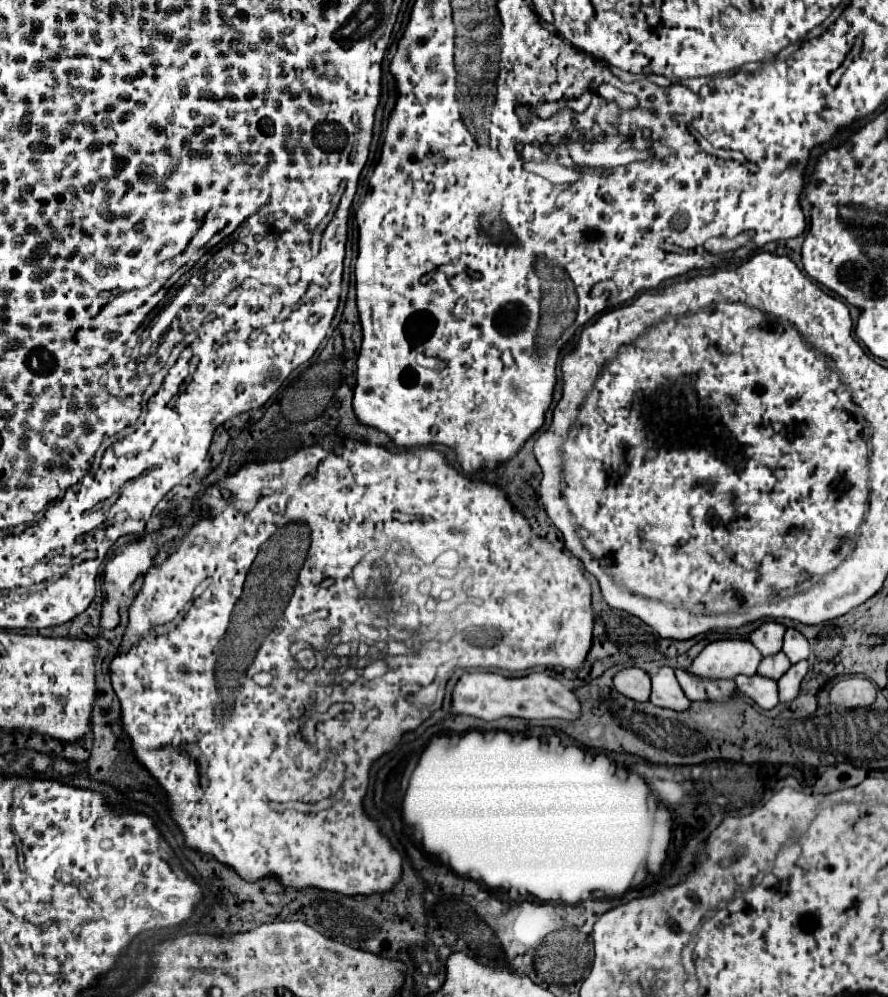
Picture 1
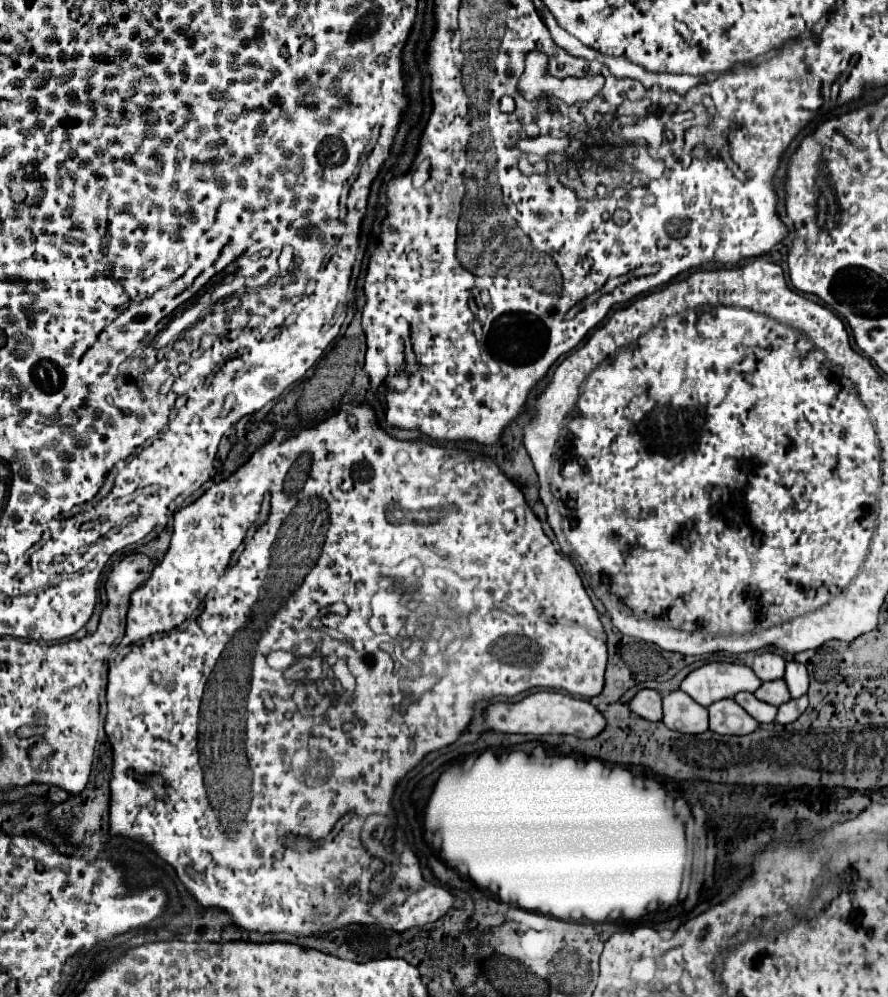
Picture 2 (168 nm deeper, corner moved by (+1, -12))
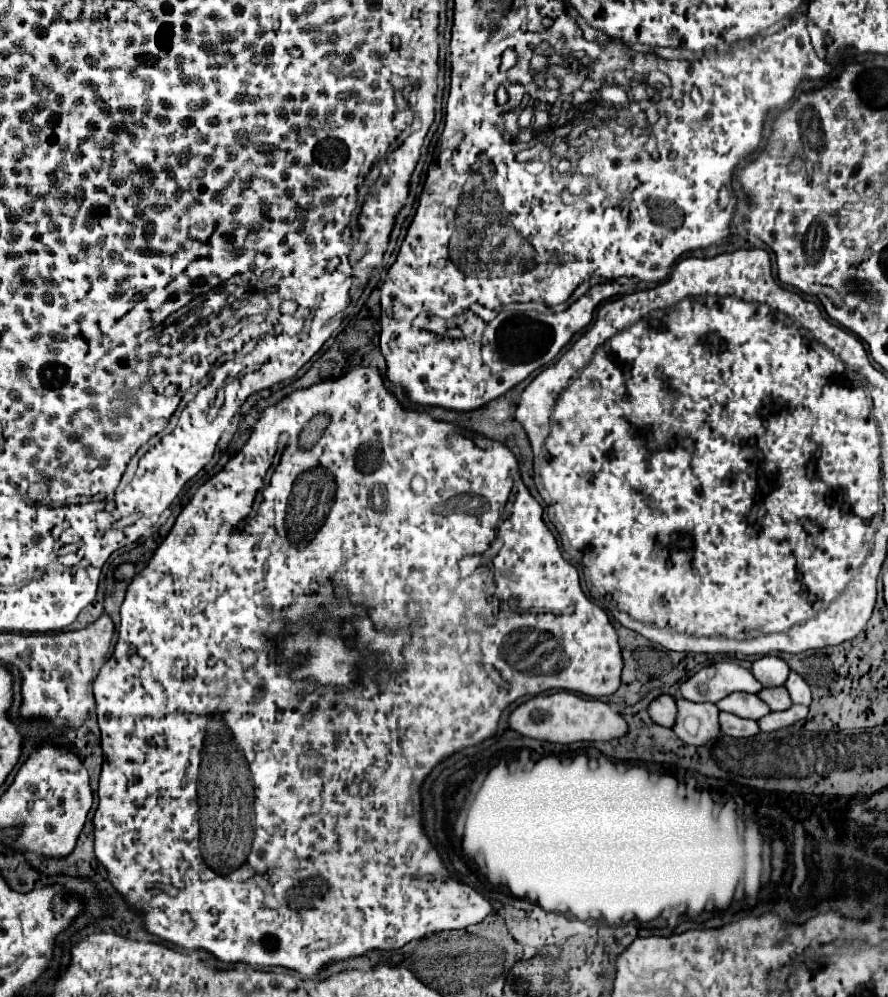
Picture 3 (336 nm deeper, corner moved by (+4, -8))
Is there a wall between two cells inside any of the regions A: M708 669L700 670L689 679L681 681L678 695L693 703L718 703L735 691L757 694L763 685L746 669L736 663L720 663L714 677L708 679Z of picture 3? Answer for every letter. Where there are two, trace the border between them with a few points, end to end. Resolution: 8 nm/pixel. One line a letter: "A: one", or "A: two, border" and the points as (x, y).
A: one

